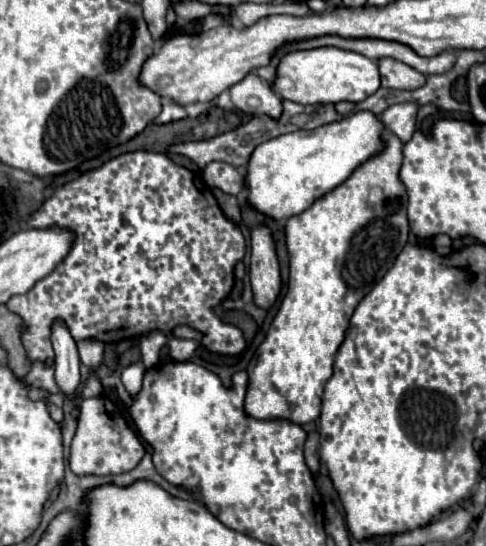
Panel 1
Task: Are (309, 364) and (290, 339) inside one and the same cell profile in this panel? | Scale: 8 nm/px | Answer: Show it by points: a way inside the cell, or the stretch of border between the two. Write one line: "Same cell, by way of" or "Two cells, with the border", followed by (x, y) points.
Same cell, by way of (299, 351)

